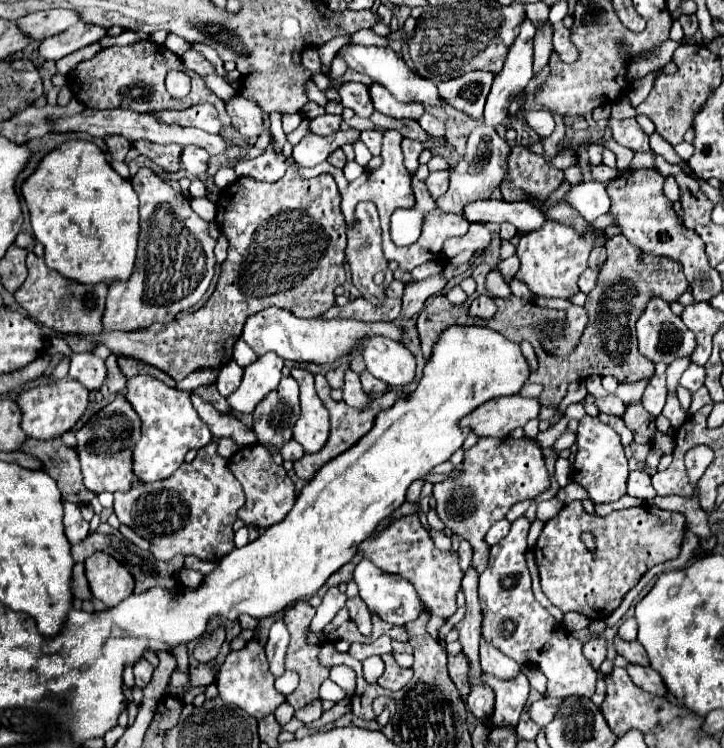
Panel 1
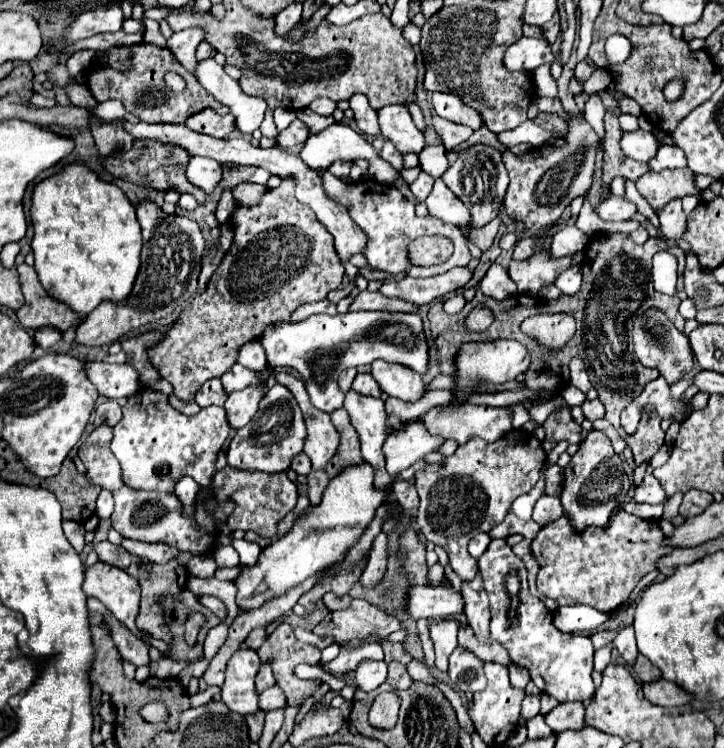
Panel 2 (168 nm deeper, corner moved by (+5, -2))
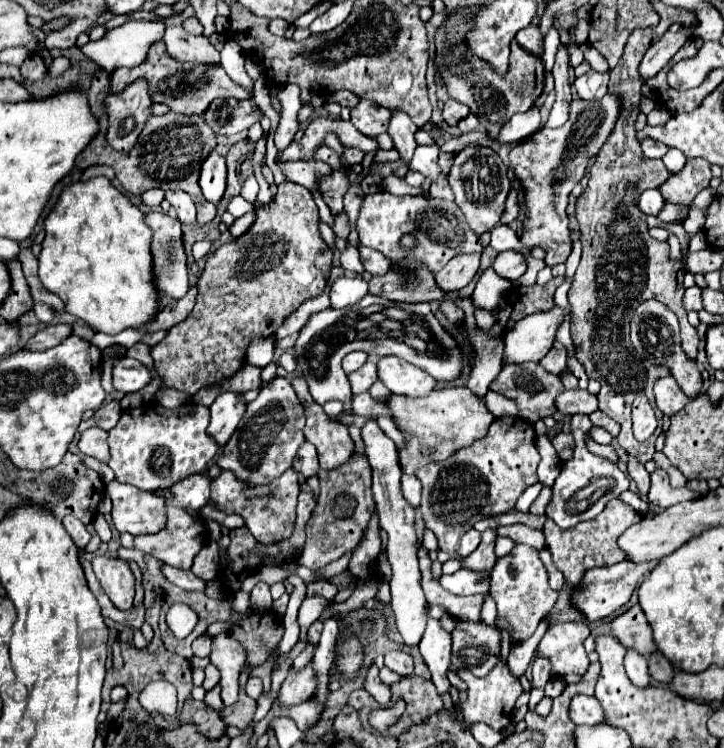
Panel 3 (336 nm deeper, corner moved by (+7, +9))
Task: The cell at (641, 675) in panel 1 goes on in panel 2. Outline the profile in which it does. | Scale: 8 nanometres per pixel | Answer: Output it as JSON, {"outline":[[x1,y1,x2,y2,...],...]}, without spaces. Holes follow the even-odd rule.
{"outline":[[655,680,653,684,641,684,643,694,647,696,647,700,651,700,653,704,659,706,681,706,687,704,691,700,691,696,687,692,683,692,677,684,669,682,669,680]]}

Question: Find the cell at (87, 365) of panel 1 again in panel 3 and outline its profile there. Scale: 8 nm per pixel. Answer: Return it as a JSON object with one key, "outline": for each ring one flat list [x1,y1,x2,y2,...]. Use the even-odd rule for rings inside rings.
{"outline":[[123,357,113,367,113,385,119,393,137,393,151,383,151,371,129,357]]}

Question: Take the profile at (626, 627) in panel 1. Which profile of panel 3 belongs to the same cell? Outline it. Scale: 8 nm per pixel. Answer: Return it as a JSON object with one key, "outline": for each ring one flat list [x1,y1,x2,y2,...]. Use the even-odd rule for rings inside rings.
{"outline":[[629,649,627,655,625,655,625,669,627,669,629,679,631,679,635,685,639,685,641,689,651,683,647,659,641,657,641,655,639,655,637,651,633,651,633,649]]}

